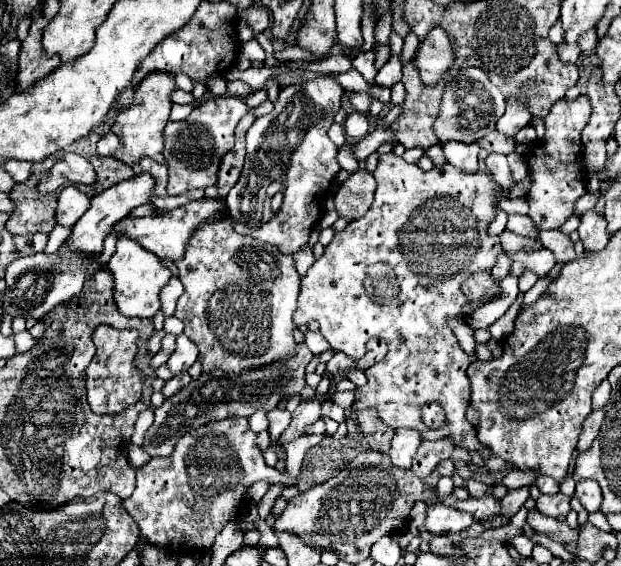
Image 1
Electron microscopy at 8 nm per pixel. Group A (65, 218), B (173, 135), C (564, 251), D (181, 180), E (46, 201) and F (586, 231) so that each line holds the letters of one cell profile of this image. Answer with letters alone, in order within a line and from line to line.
A
B D
C
E
F

